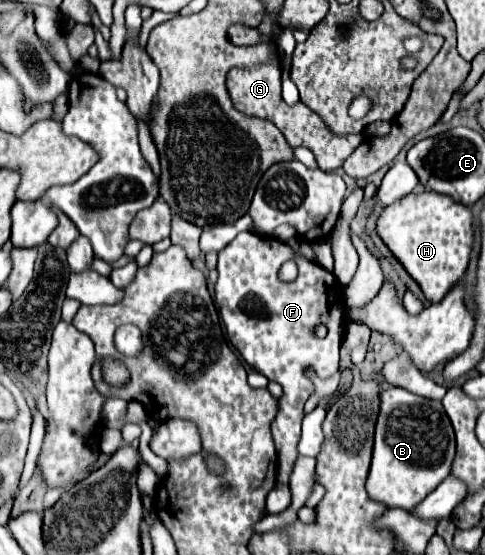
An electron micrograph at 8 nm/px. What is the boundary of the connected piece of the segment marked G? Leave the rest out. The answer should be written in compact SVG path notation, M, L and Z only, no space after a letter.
M273 61L271 65L249 67L249 69L231 69L227 75L227 89L229 89L231 99L239 111L243 111L245 115L255 115L255 117L273 121L279 127L279 131L285 135L285 139L291 147L297 147L297 145L309 147L313 151L317 163L319 163L319 169L323 169L323 171L339 169L343 165L343 161L365 139L363 133L359 133L359 135L335 135L325 125L325 121L303 103L297 103L293 107L285 105L285 101L281 99L281 67L279 67L279 61Z

